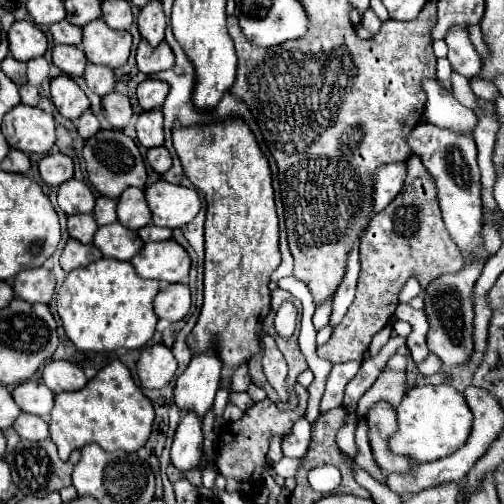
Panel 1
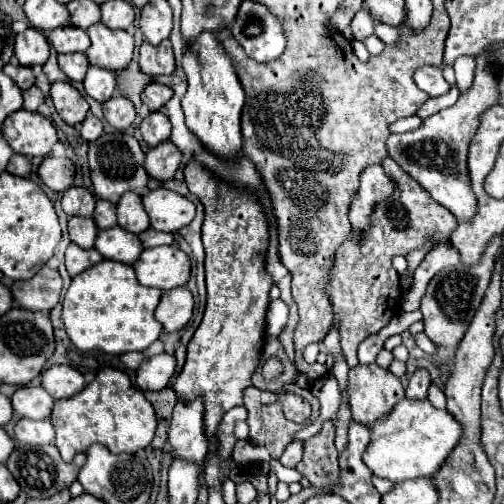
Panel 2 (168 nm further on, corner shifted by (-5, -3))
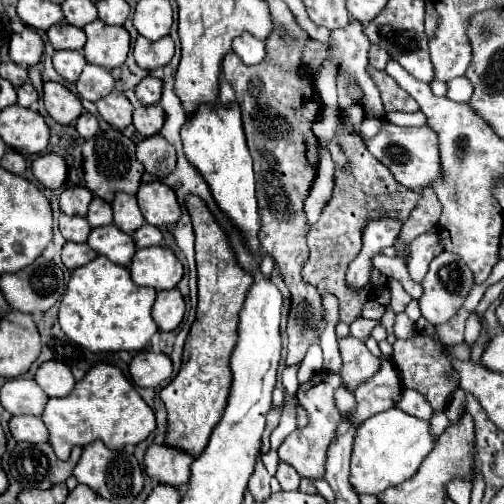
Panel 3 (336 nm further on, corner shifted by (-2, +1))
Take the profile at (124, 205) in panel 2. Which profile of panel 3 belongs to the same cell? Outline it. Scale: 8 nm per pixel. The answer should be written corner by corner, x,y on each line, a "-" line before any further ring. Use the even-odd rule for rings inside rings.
118,192
118,196
114,196
114,200
112,200
112,210
114,210
114,224
122,232
132,234
144,224
136,196
130,196
126,192

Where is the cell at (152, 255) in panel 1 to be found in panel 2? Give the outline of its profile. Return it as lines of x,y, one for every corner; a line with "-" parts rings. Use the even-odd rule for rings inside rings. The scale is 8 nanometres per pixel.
175,244
173,246
157,246
157,248
143,250
141,258
133,264
133,268
135,268
139,284
153,286
153,288
159,288
159,290
173,290
173,288
185,286
187,280
189,280
189,274
191,274
189,256

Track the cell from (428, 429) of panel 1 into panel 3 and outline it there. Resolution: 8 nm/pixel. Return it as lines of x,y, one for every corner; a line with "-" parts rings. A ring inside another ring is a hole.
398,406
370,416
356,432
350,482
358,494
380,494
386,488
406,482
418,472
422,460
436,444
436,436
430,434
430,422
402,412

